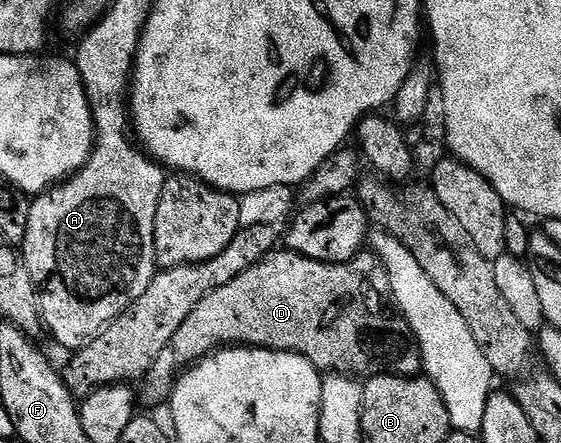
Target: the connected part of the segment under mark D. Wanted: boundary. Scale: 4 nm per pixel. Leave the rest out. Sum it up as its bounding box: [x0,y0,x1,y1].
[137,252,421,406]

